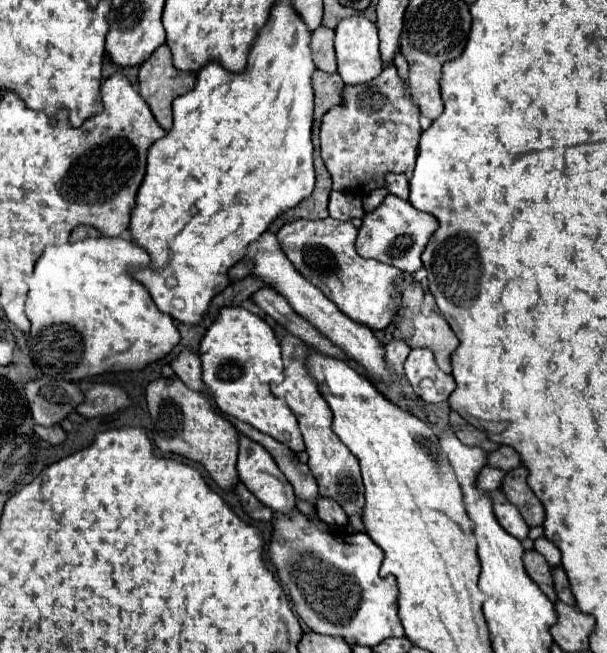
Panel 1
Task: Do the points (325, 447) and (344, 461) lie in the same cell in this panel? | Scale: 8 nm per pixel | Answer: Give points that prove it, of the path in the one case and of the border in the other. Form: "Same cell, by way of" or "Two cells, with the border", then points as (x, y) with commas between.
Same cell, by way of (340, 447)

